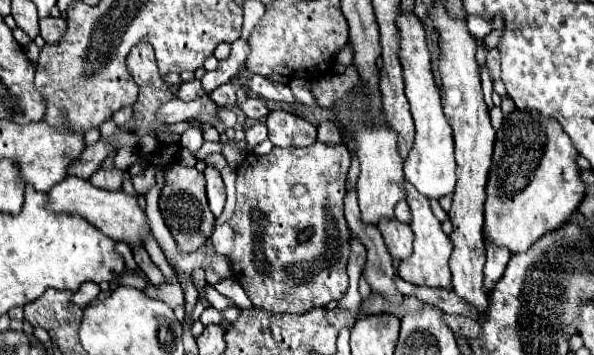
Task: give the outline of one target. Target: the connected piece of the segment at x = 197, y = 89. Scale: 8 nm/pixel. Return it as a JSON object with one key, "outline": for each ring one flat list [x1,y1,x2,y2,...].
{"outline":[[193,79,193,81,189,81,189,83,181,83,181,87,179,87,177,93,175,93,175,97,177,97,177,99,183,99,183,101,191,101,191,99,195,99,197,95,205,95,205,91,203,91,203,87,201,87,201,81,197,81,197,79]]}

